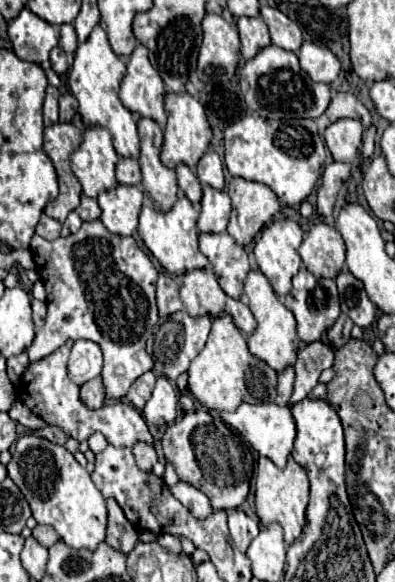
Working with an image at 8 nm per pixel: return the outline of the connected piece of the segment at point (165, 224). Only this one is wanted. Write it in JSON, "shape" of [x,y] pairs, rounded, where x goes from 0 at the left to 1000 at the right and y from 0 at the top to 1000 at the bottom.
{"shape":[[[456,332],[446,352],[425,366],[395,363],[380,349],[365,349],[365,356],[359,356],[349,404],[359,407],[359,414],[380,428],[380,435],[405,448],[405,455],[441,476],[466,473],[476,462],[532,459],[532,448],[511,438],[511,431],[501,424],[501,407],[506,407],[506,397],[496,393],[501,373],[506,373],[501,359],[466,338],[466,332]]]}

